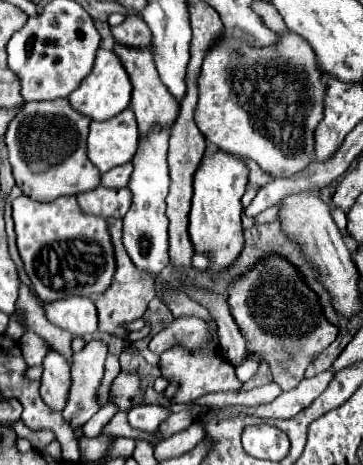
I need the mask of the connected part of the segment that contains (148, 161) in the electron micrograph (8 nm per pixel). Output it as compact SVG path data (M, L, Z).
M155 124L145 136L139 138L139 148L133 156L133 174L129 178L129 190L133 192L131 208L123 218L123 244L131 260L139 270L147 270L159 274L169 258L167 258L167 216L165 216L165 198L169 194L169 164L167 164L167 148L169 148L171 130Z

